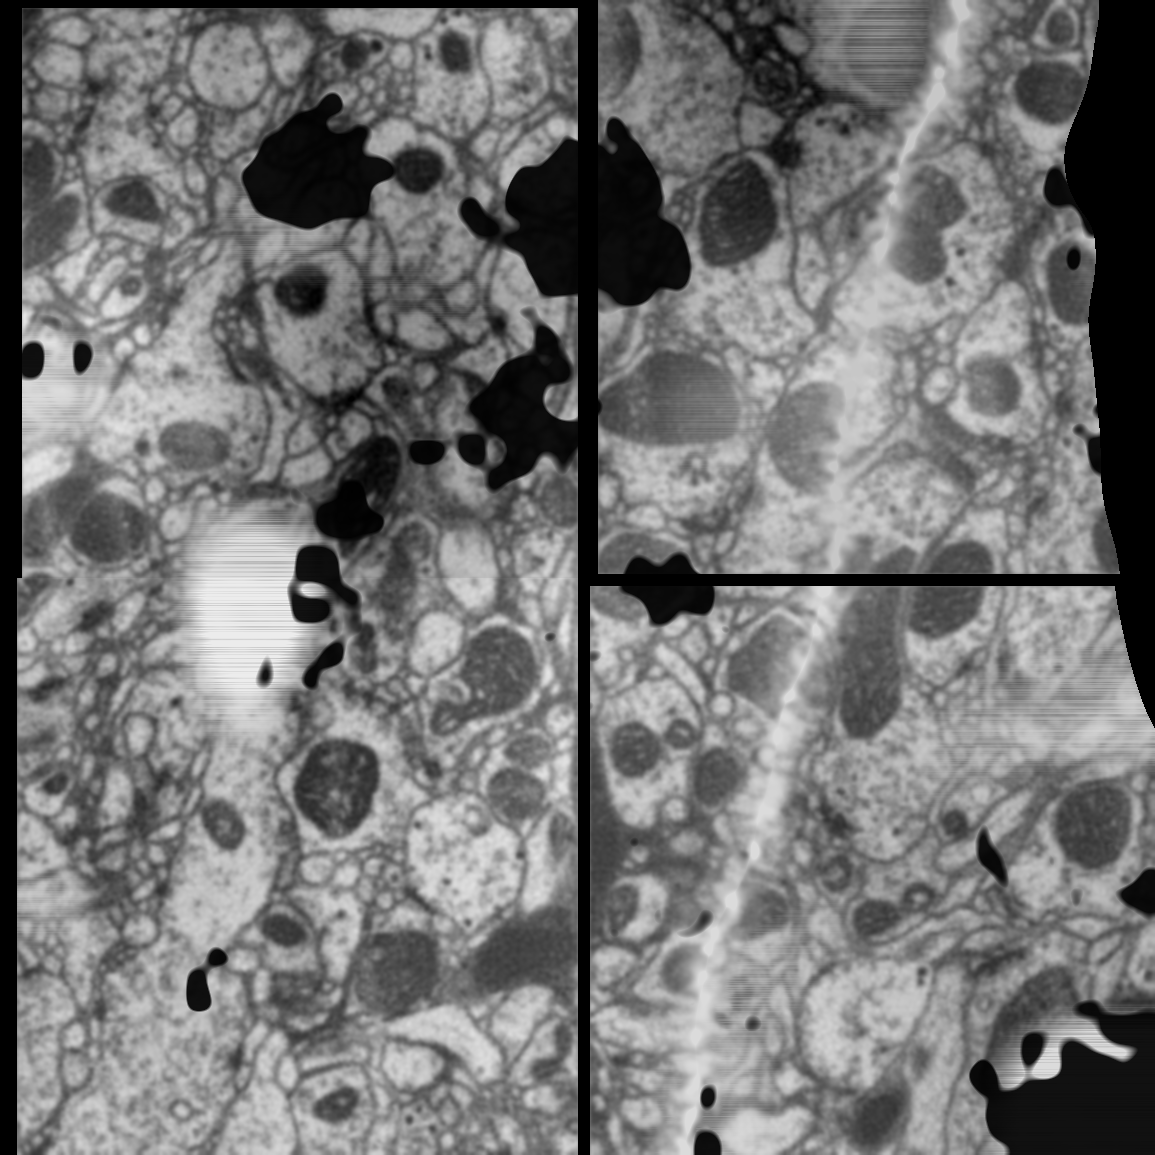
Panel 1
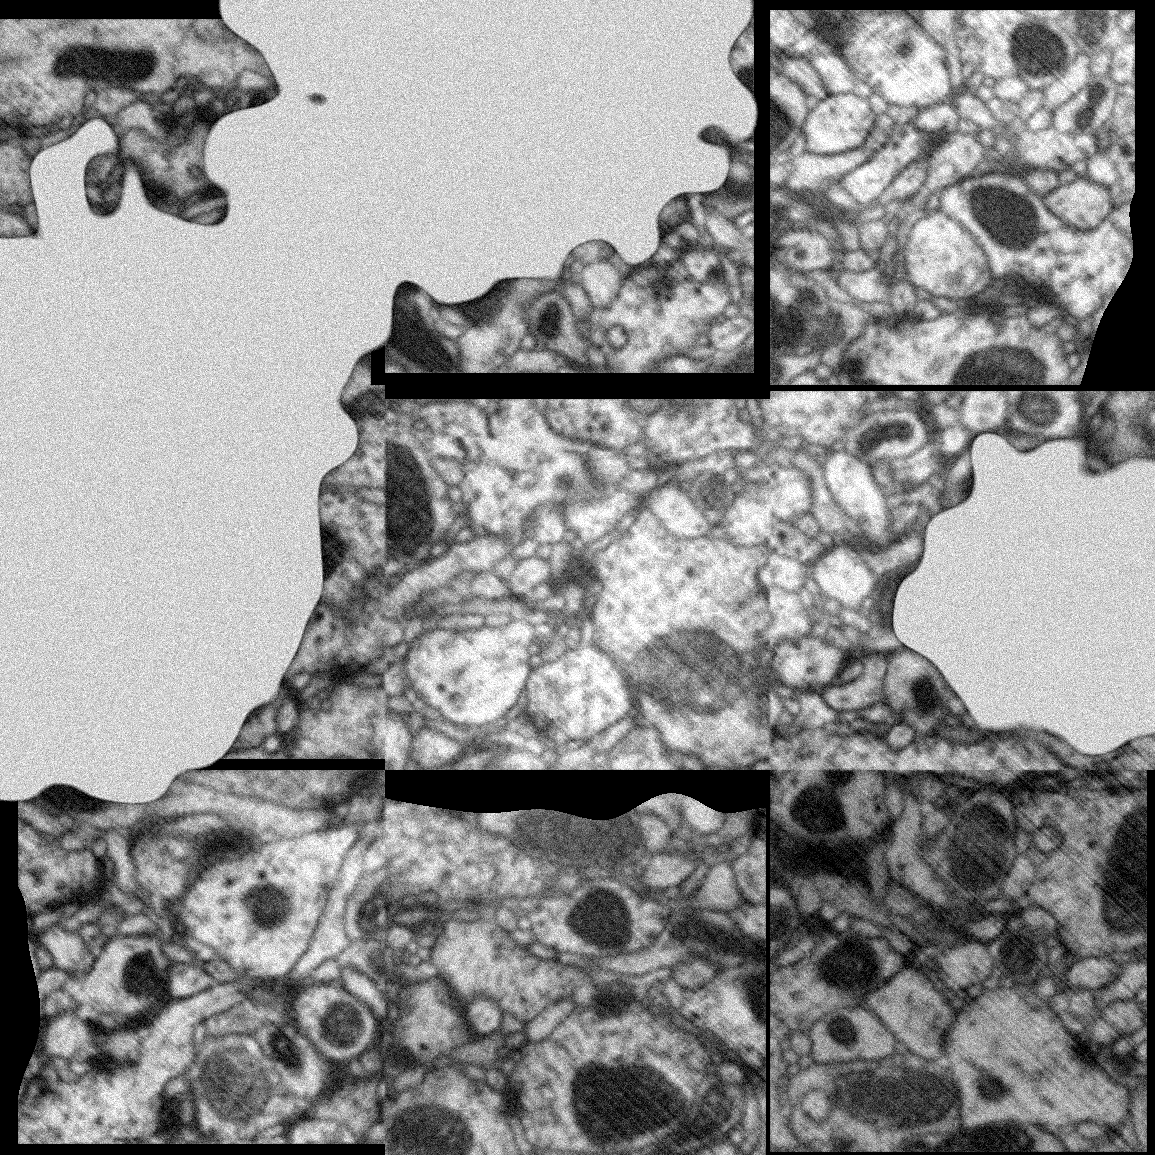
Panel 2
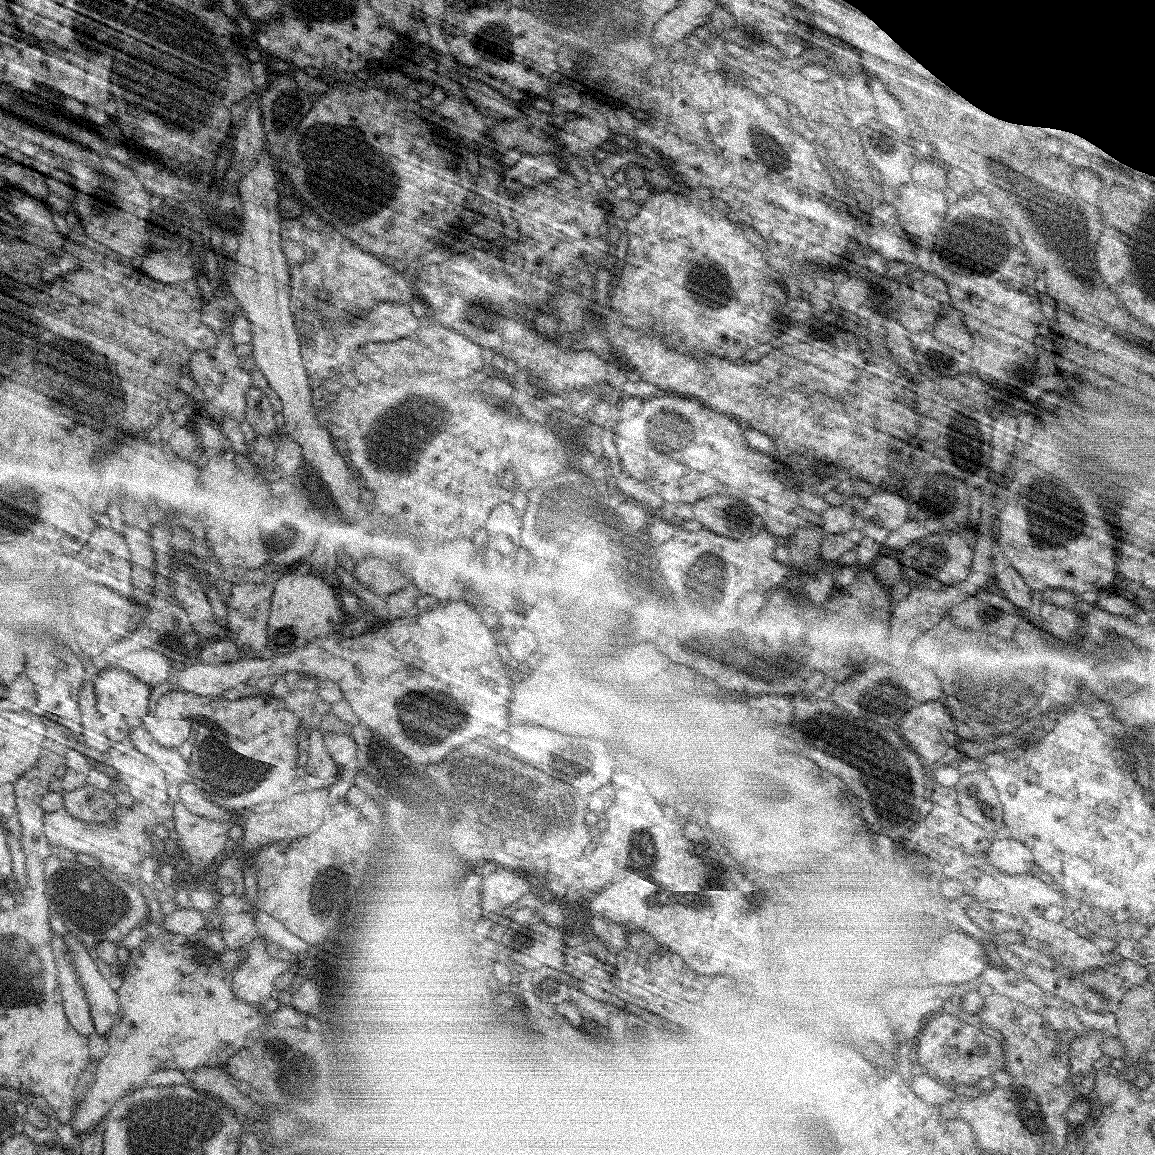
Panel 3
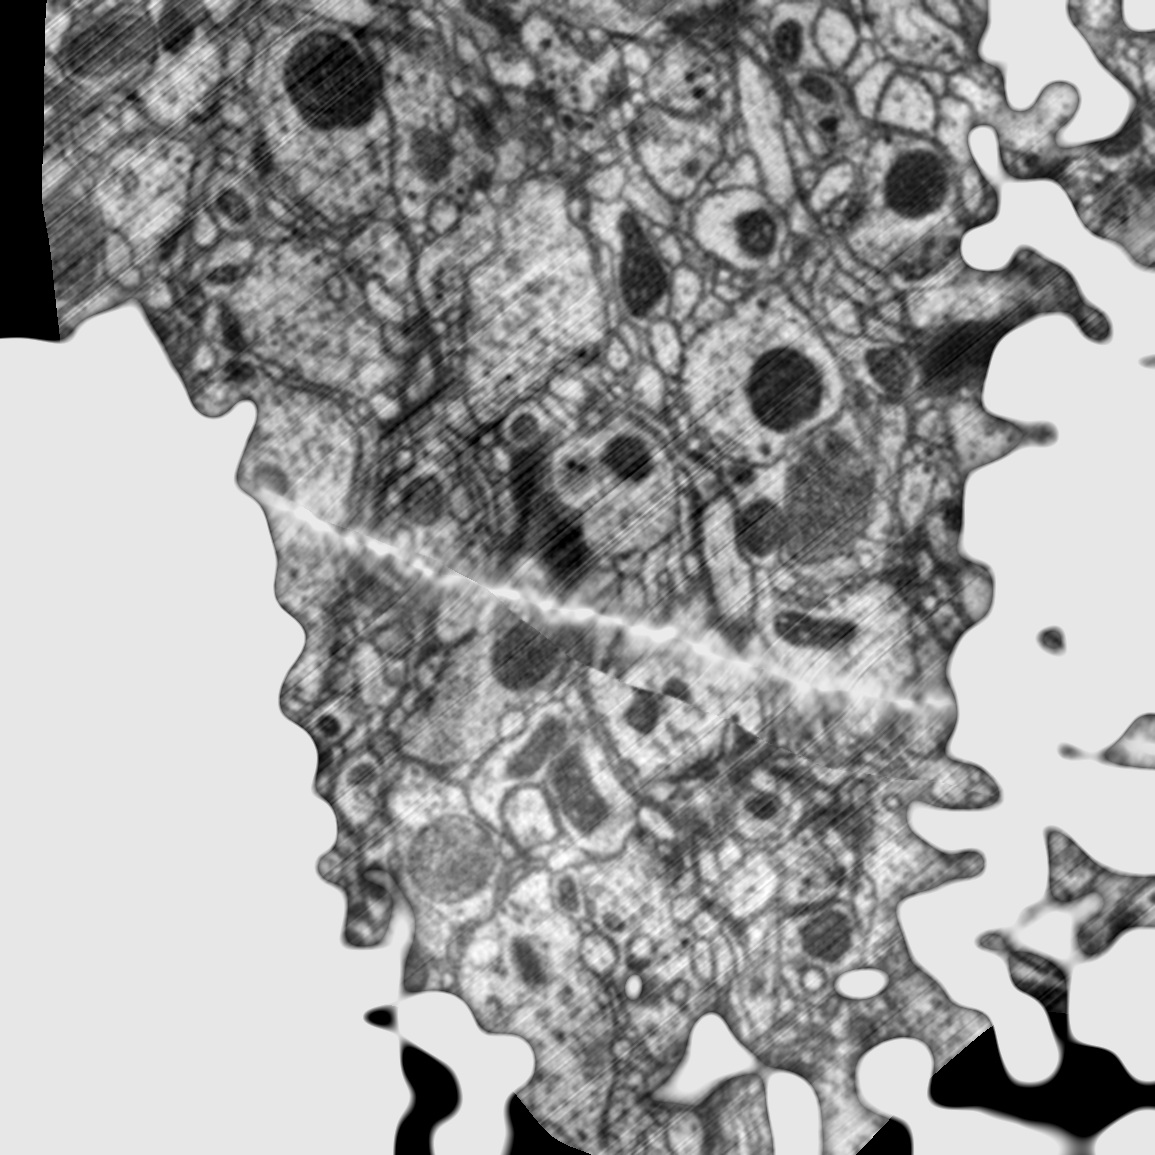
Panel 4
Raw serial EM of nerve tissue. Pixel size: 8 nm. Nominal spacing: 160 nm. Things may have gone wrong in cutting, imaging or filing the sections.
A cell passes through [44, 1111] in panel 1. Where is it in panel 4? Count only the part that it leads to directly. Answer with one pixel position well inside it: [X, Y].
[1065, 882]

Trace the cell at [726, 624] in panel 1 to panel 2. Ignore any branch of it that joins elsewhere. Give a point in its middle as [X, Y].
[997, 770]

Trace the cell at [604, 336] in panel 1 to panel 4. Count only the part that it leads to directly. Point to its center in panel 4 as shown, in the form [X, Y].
[666, 349]

